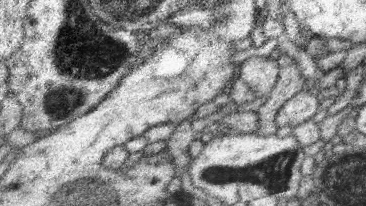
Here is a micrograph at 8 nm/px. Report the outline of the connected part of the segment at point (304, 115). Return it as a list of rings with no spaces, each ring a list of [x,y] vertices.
[[[302,90],[291,98],[279,111],[276,123],[281,126],[292,126],[293,128],[313,118],[320,108],[320,97],[310,90]]]

